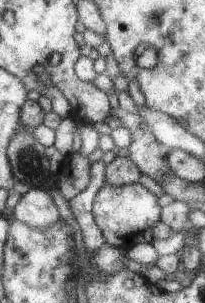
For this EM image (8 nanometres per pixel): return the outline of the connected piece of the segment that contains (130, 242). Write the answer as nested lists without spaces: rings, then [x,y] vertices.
[[[106,183],[97,193],[93,204],[93,215],[105,241],[119,249],[129,249],[139,241],[151,239],[153,225],[161,221],[161,205],[158,197],[141,183],[121,186]]]

